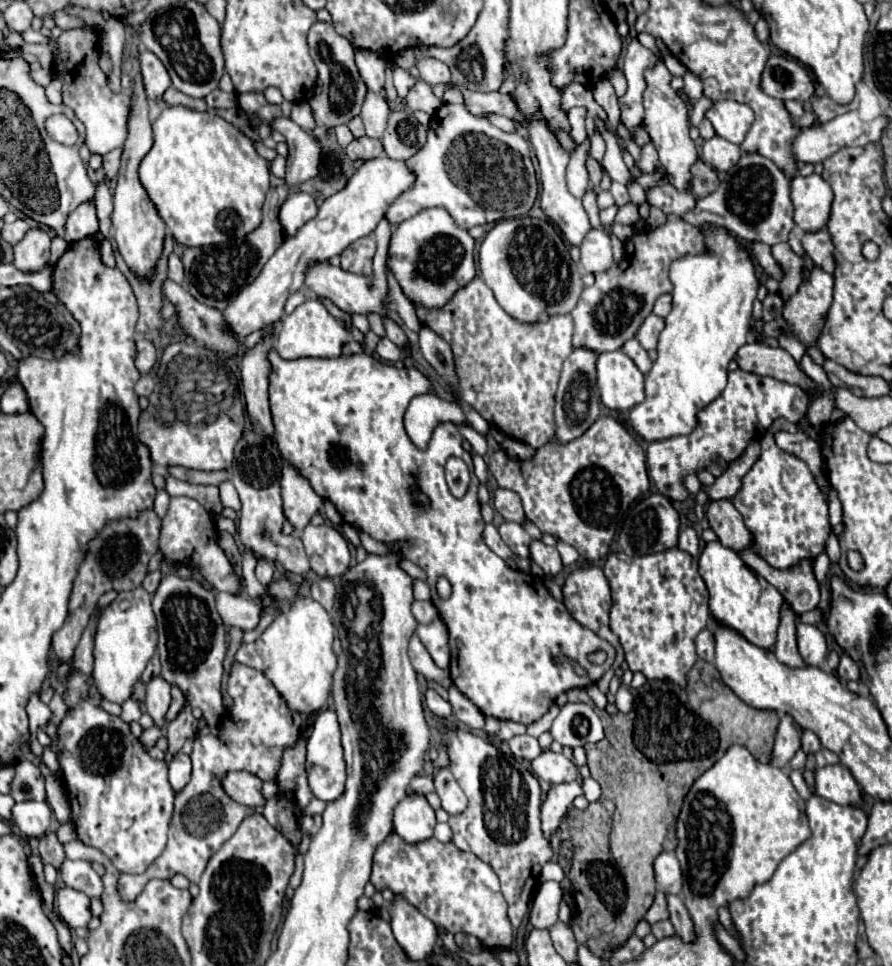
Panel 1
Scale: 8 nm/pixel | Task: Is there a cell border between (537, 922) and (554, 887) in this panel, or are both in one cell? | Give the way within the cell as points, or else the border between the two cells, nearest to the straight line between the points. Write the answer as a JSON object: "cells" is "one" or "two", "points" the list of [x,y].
{"cells":"one","points":[[539,922]]}

